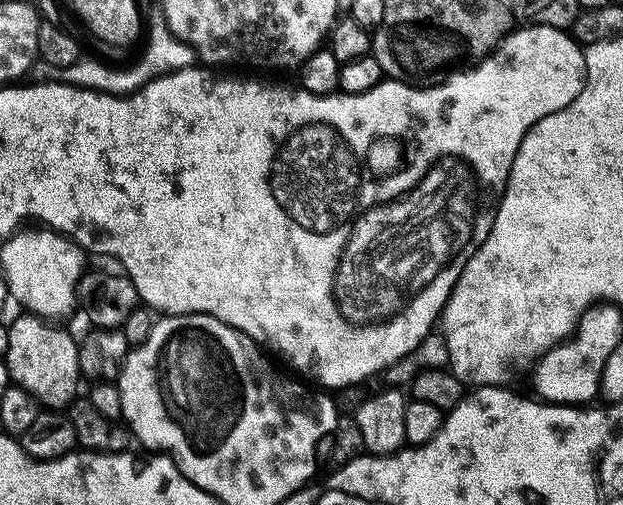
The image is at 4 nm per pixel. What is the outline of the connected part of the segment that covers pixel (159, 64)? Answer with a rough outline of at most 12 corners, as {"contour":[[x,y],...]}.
{"contour":[[167,28],[147,38],[128,66],[81,56],[60,82],[106,94],[131,94],[196,65],[187,42]]}

